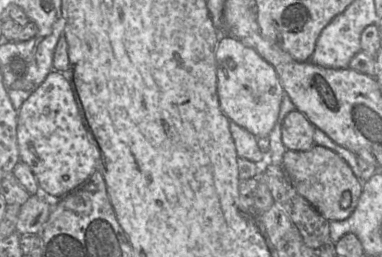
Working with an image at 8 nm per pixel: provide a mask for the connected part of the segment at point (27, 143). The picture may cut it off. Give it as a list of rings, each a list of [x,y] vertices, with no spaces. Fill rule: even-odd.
[[[51,71],[17,112],[19,161],[29,165],[39,187],[49,195],[64,197],[84,184],[98,169],[99,148],[79,108],[69,79]]]

